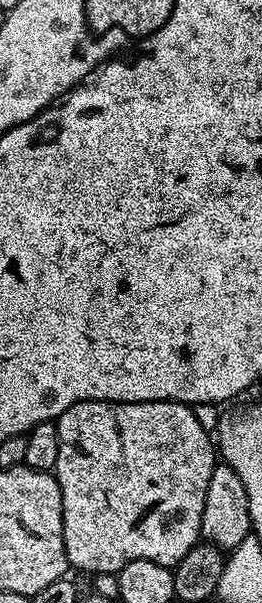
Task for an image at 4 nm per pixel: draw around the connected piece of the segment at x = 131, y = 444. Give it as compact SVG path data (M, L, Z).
M81 401L56 418L60 455L56 455L53 467L54 478L62 492L62 518L64 519L64 551L67 562L87 575L96 573L118 573L128 563L136 559L148 559L171 567L178 565L192 547L199 544L202 537L202 516L204 515L204 495L208 495L208 479L216 464L216 445L211 434L200 427L193 408L181 405L179 401L145 401L144 403L120 403L119 401Z

